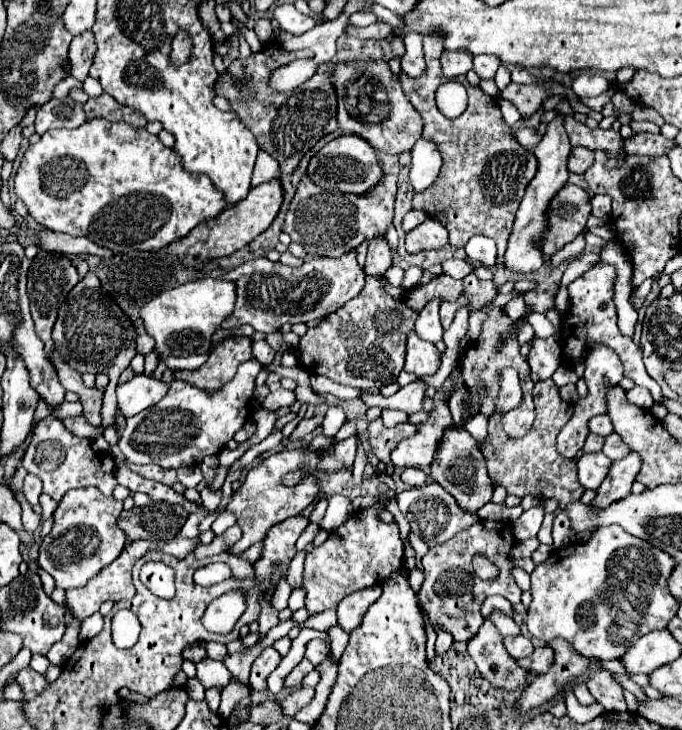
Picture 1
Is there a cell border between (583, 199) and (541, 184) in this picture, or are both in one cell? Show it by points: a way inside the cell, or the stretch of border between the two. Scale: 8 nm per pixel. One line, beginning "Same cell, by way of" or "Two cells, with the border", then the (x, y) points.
Two cells, with the border (545, 258), (542, 253), (542, 243), (545, 241), (545, 236), (550, 232), (548, 215), (550, 203), (558, 194), (558, 191), (568, 182)

